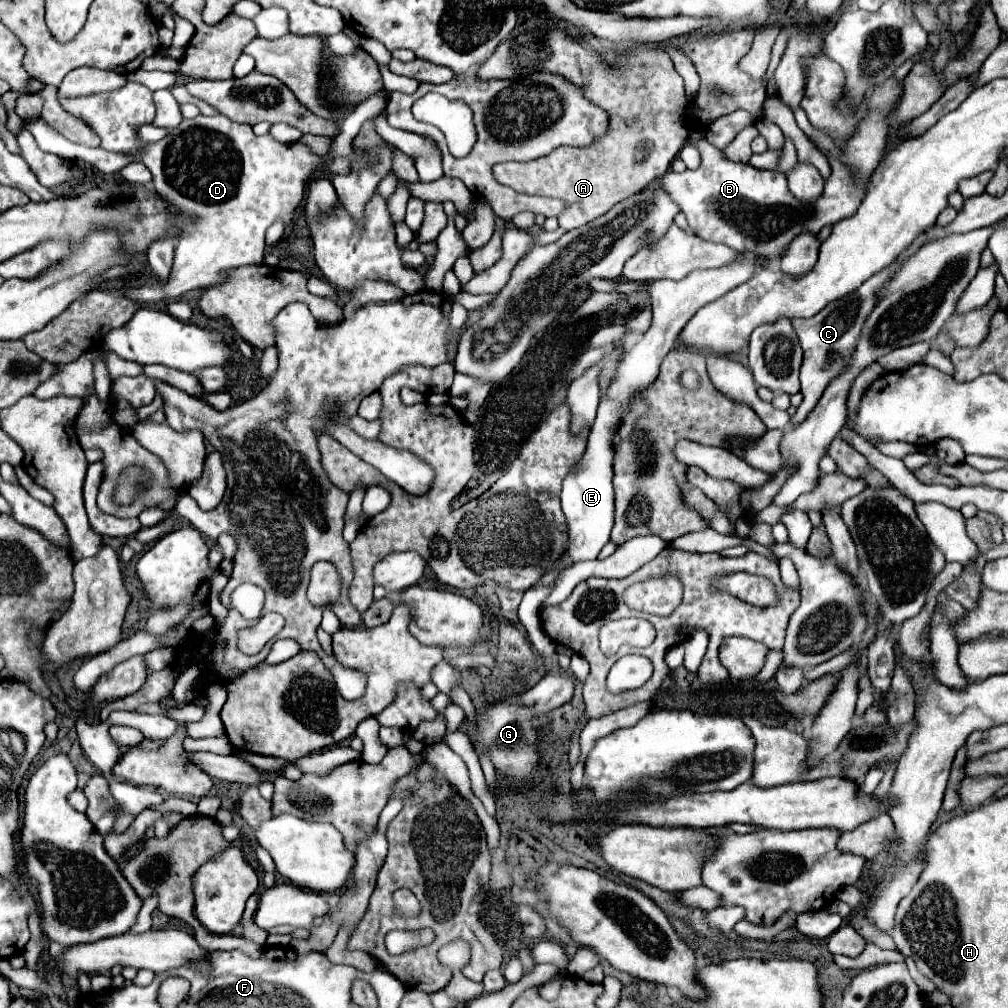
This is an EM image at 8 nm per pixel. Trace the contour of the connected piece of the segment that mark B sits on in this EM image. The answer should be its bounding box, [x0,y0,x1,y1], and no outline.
[663,140,867,258]

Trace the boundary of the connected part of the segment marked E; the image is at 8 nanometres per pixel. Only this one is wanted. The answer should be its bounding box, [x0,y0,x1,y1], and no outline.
[561,264,753,560]

